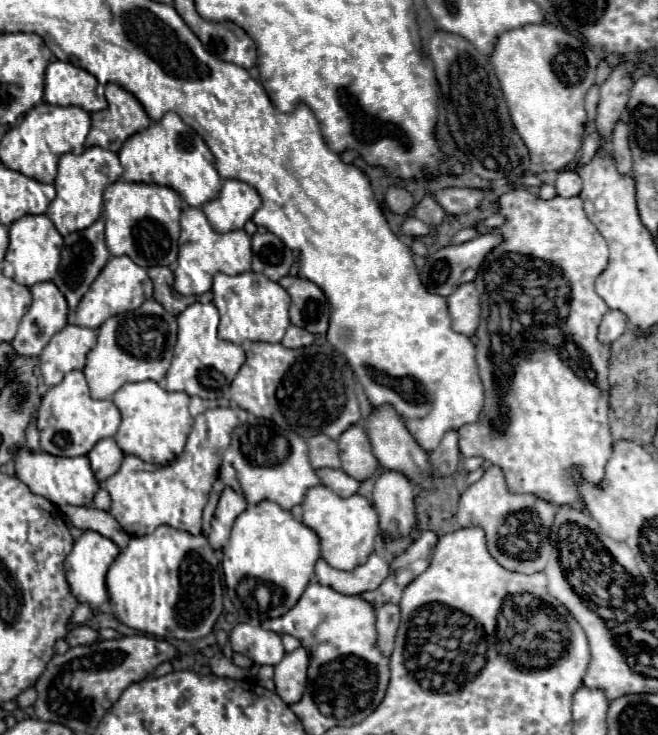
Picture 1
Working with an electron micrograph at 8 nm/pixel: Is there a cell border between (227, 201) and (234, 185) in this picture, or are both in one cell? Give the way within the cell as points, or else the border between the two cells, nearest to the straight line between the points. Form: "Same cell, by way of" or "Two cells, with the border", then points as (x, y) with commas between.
Same cell, by way of (229, 193)

